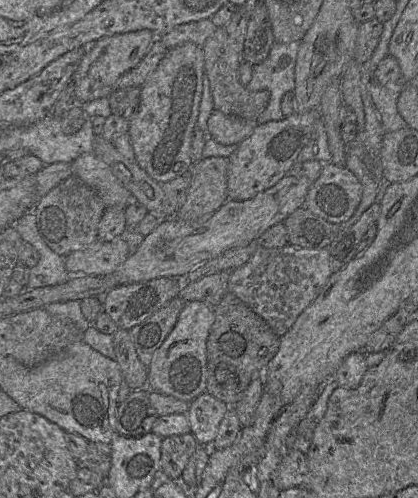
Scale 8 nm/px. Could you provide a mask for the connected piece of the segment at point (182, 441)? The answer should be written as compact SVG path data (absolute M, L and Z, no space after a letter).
M192 433L162 439L160 470L164 480L179 481L199 442Z

